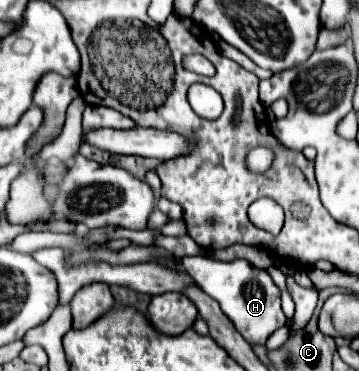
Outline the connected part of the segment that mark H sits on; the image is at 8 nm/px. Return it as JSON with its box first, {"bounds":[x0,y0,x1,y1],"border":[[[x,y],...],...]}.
{"bounds":[181,256,287,344],"border":[[[185,256],[181,258],[181,264],[185,264],[185,270],[193,280],[197,280],[203,292],[219,302],[223,314],[235,324],[235,328],[241,332],[241,336],[245,336],[247,342],[265,344],[267,338],[287,322],[281,310],[279,288],[273,284],[267,270],[253,268],[247,260],[221,262],[207,260],[207,256]]]}

